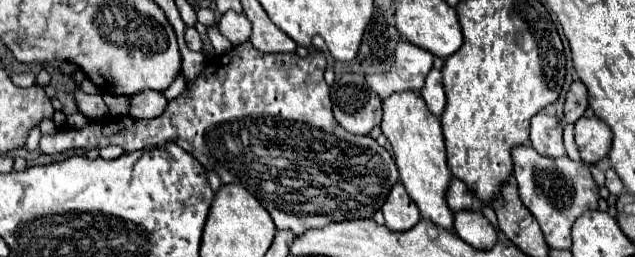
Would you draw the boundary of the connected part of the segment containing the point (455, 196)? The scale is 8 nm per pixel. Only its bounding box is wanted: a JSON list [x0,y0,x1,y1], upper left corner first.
[448,179,476,211]

